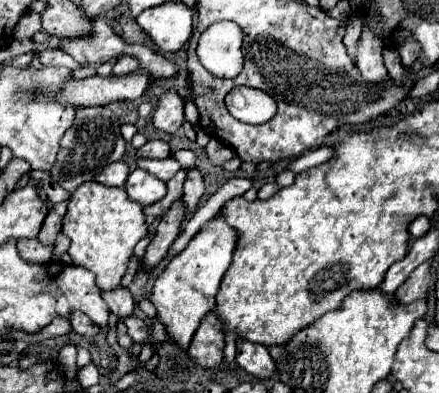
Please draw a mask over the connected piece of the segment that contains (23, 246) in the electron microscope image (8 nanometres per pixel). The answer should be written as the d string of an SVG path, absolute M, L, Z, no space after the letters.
M19 240L17 250L21 252L21 258L29 260L31 264L45 264L47 260L51 260L53 252L53 248L43 246L39 240Z

